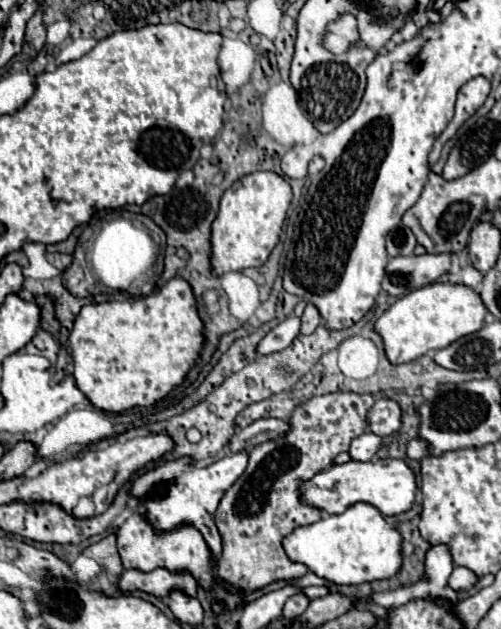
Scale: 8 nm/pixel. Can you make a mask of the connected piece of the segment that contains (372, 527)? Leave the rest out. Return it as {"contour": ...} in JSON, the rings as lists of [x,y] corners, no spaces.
{"contour":[[[356,503],[340,515],[324,515],[312,525],[294,529],[282,539],[282,547],[292,561],[306,565],[312,573],[336,585],[388,579],[398,573],[402,563],[400,533],[368,503]]]}

